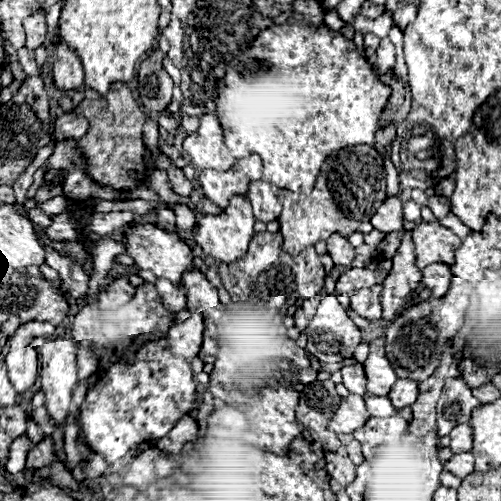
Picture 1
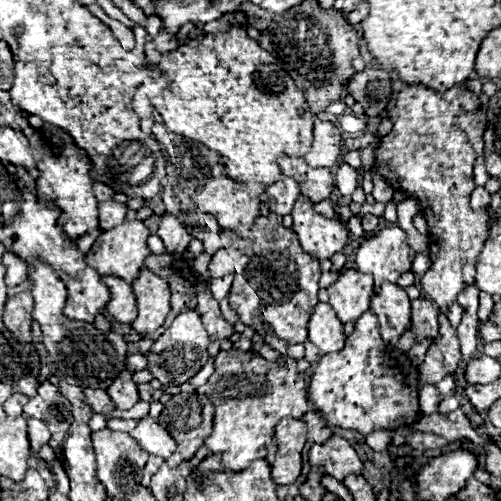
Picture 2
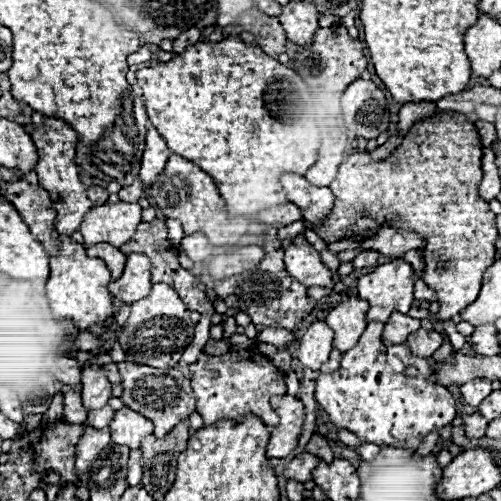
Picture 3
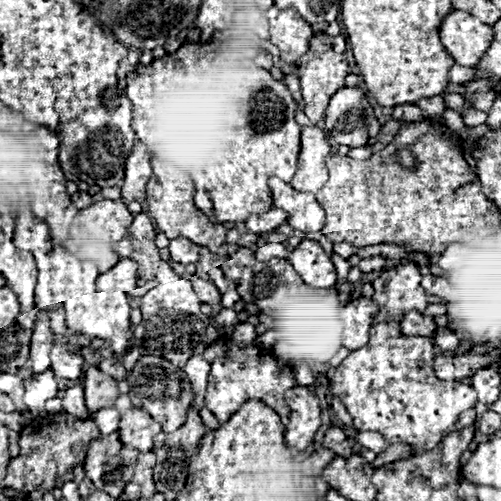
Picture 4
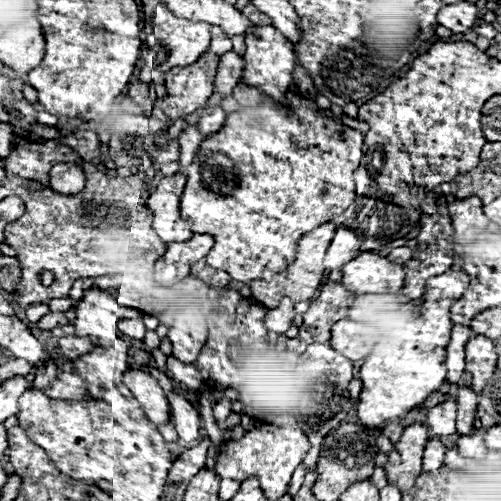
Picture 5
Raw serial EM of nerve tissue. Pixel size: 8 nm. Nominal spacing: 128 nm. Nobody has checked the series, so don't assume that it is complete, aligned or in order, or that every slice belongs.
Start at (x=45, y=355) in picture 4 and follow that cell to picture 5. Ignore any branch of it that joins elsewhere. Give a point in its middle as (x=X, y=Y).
(x=466, y=400)

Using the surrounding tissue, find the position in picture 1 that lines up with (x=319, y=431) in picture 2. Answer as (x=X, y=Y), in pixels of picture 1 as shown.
(x=170, y=442)

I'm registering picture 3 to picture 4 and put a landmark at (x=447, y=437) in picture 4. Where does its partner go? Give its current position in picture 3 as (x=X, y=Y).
(x=434, y=441)

